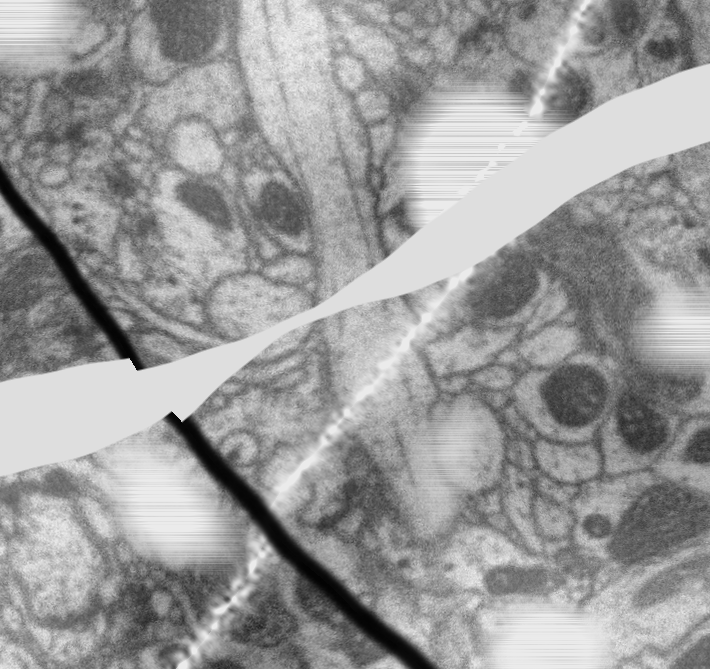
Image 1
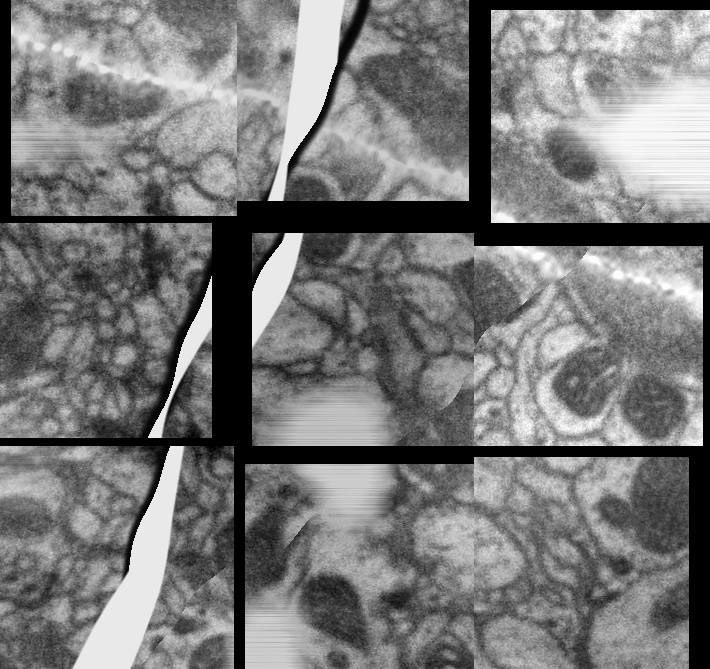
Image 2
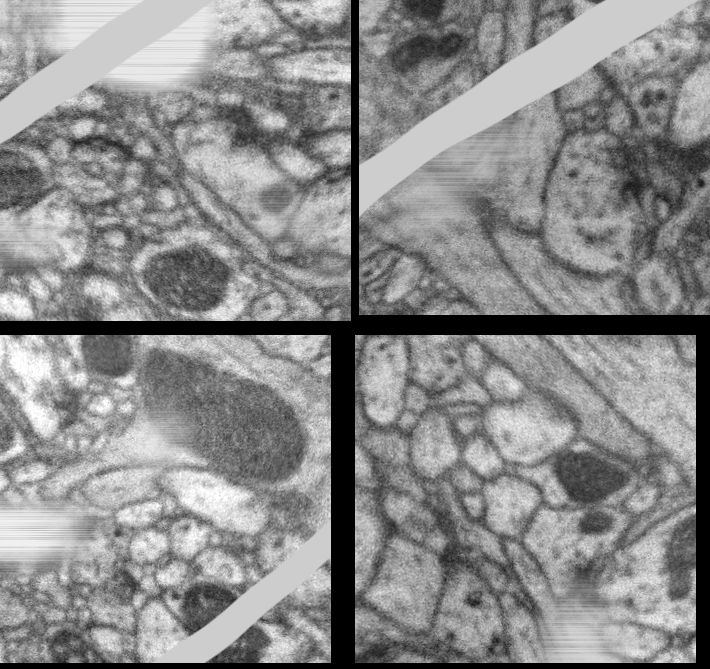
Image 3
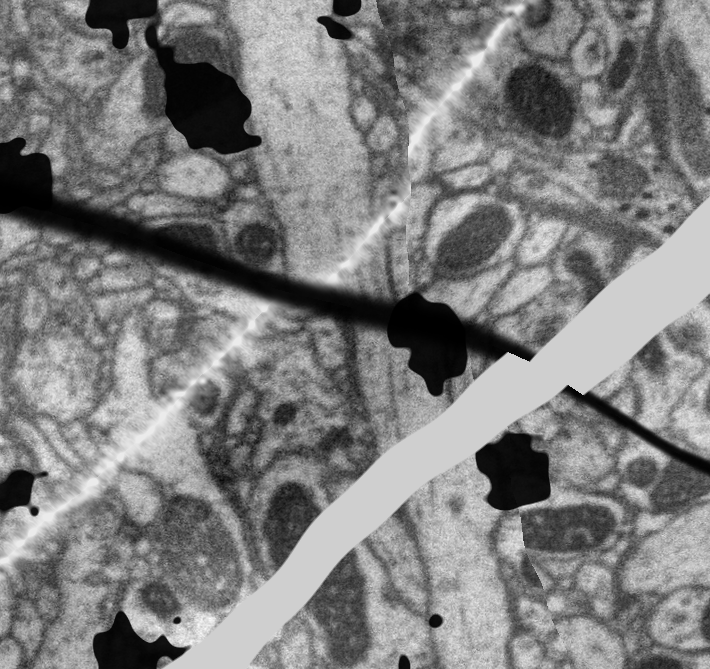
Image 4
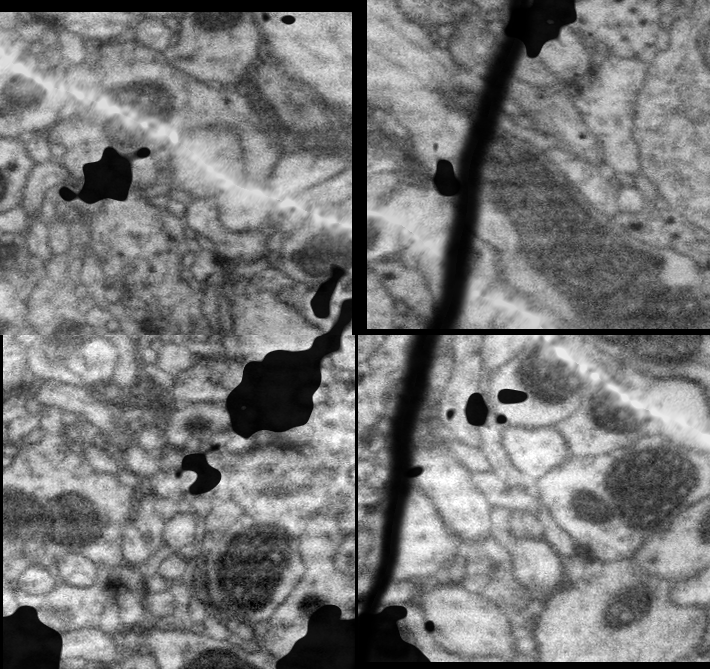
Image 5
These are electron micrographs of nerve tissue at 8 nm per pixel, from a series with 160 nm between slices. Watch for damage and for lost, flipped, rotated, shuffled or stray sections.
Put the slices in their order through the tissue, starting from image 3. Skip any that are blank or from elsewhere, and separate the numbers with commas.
3, 5, 2, 1, 4

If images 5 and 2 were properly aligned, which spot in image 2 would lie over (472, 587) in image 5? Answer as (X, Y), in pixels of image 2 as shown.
(508, 603)

